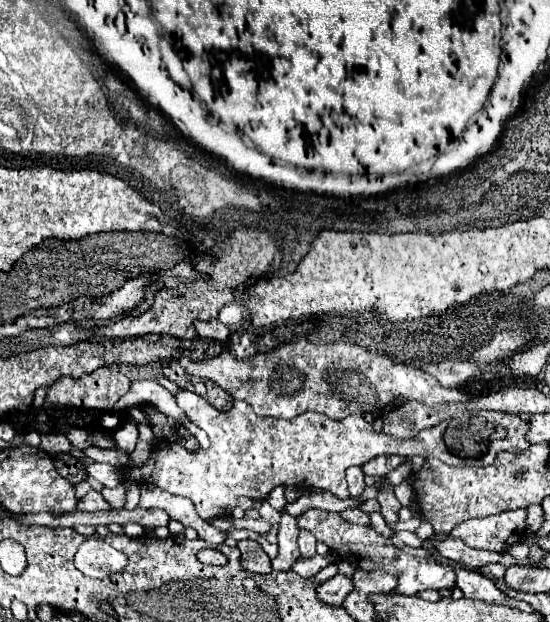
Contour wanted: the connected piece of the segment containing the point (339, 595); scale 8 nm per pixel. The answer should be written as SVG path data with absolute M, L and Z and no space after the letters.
M336 574L334 578L330 578L318 586L318 598L330 606L342 606L344 598L352 592L352 588L354 588L352 578Z

